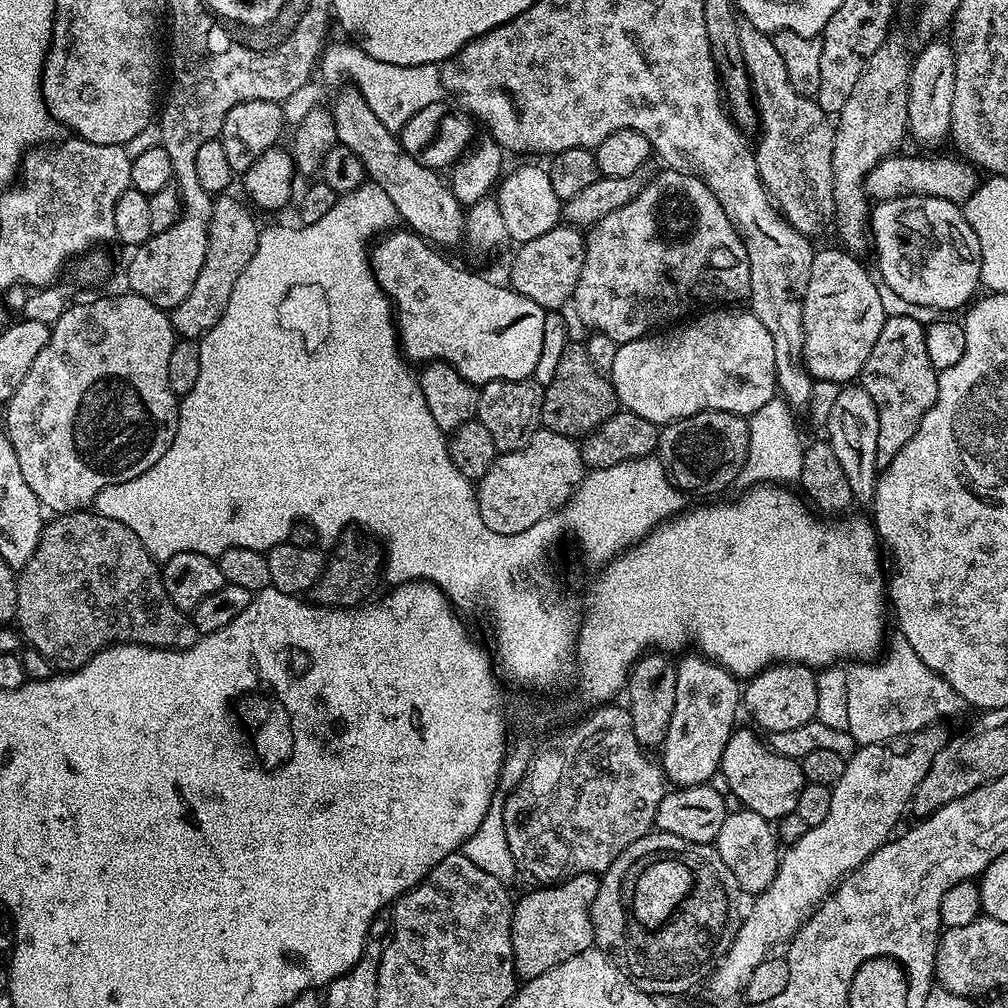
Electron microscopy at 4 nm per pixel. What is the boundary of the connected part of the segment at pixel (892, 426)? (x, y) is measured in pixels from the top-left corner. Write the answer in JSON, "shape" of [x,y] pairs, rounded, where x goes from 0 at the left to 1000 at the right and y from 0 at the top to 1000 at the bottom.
{"shape":[[[882,313],[875,323],[875,331],[871,331],[871,339],[867,339],[867,347],[863,347],[863,355],[859,355],[859,363],[851,374],[851,381],[856,384],[870,405],[871,442],[870,458],[876,462],[883,459],[887,450],[903,438],[907,427],[911,427],[913,416],[927,403],[931,391],[931,370],[923,359],[923,351],[919,351],[918,322],[912,321],[905,313]]]}

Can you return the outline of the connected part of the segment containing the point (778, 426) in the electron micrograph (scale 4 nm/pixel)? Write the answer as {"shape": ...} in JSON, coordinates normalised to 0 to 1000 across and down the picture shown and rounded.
{"shape":[[[767,395],[764,399],[760,399],[760,403],[752,403],[752,407],[748,407],[746,412],[741,414],[742,449],[734,467],[735,481],[782,482],[793,477],[800,440],[799,438],[794,438],[794,433],[790,430],[790,417],[786,412],[788,407],[781,397]]]}

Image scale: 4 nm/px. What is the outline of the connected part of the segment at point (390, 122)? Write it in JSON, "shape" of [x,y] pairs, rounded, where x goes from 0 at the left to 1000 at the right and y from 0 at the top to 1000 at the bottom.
{"shape":[[[352,43],[329,44],[322,47],[316,61],[316,74],[321,74],[320,82],[336,84],[340,75],[346,75],[348,82],[367,101],[367,109],[379,117],[385,127],[396,129],[419,109],[419,105],[427,105],[427,101],[435,101],[441,94],[440,82],[437,76],[434,64],[420,63],[419,65],[391,65],[387,62],[375,62],[375,58],[367,58]]]}

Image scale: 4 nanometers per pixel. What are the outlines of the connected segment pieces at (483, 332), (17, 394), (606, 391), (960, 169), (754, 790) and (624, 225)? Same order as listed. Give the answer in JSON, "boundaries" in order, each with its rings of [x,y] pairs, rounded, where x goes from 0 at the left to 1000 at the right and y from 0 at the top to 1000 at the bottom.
{"boundaries":[[[[393,229],[378,233],[368,243],[367,257],[373,279],[389,299],[398,350],[406,358],[414,357],[417,363],[426,359],[447,361],[454,371],[458,371],[458,375],[473,383],[491,377],[525,376],[534,363],[534,351],[538,351],[541,306],[534,304],[534,300],[526,300],[526,296],[514,292],[506,284],[491,282],[464,266],[455,266],[440,258],[437,251],[439,249],[434,248],[414,230]]],[[[127,288],[124,291],[124,294],[99,294],[88,302],[75,300],[67,305],[50,322],[52,330],[46,343],[42,343],[42,348],[38,350],[38,355],[34,355],[26,375],[22,375],[22,383],[14,387],[6,402],[8,408],[4,413],[4,421],[8,424],[6,432],[10,442],[14,442],[14,450],[18,450],[18,463],[22,466],[22,474],[26,474],[26,482],[34,486],[41,501],[49,509],[52,507],[52,510],[63,510],[86,505],[105,482],[137,474],[137,470],[149,466],[149,462],[153,462],[153,458],[157,458],[157,454],[161,454],[161,450],[165,450],[165,446],[169,446],[173,438],[173,431],[177,427],[179,402],[177,394],[169,387],[169,375],[165,371],[169,347],[173,347],[177,336],[175,327],[171,324],[171,314],[164,307],[153,304],[153,300],[145,300],[145,296],[136,294],[134,290]]],[[[564,339],[562,347],[558,347],[558,356],[554,358],[554,367],[550,367],[550,375],[539,382],[540,394],[536,408],[537,422],[550,431],[558,431],[568,435],[578,435],[597,423],[615,405],[615,396],[606,376],[585,359],[585,351],[581,351],[579,341]]],[[[886,153],[867,165],[857,178],[857,188],[862,199],[884,198],[886,194],[926,194],[955,203],[974,182],[974,175],[965,164],[942,155],[897,155]]],[[[737,720],[731,721],[716,744],[713,769],[718,770],[721,785],[732,790],[733,796],[748,808],[756,808],[764,815],[773,815],[778,810],[789,807],[793,787],[800,779],[793,757],[770,747],[757,733]]],[[[659,169],[656,175],[655,172],[648,174],[633,196],[586,223],[579,247],[581,256],[565,299],[566,305],[571,305],[572,315],[587,325],[583,327],[609,335],[613,343],[682,314],[682,310],[693,302],[726,304],[734,300],[730,298],[742,297],[744,260],[740,244],[724,216],[720,216],[712,196],[708,196],[706,189],[691,175],[684,175],[681,171]]]]}

